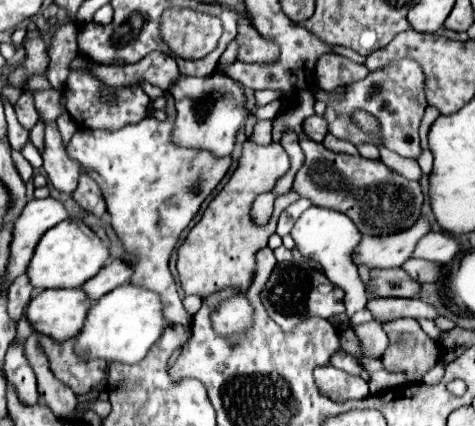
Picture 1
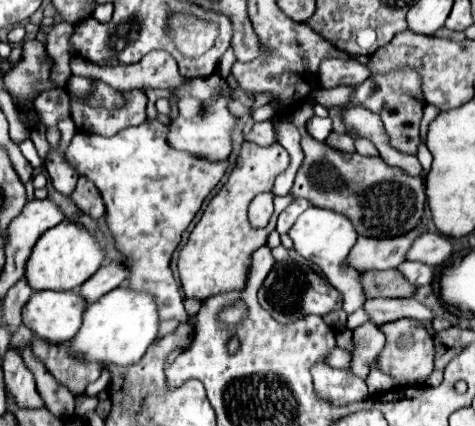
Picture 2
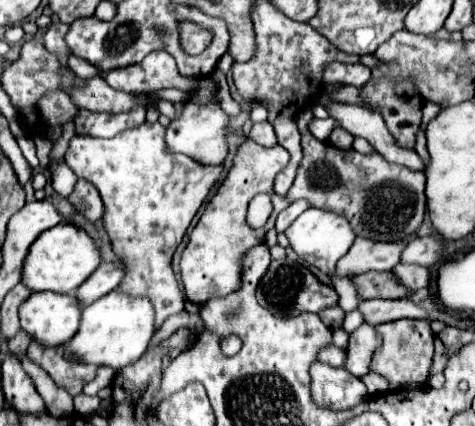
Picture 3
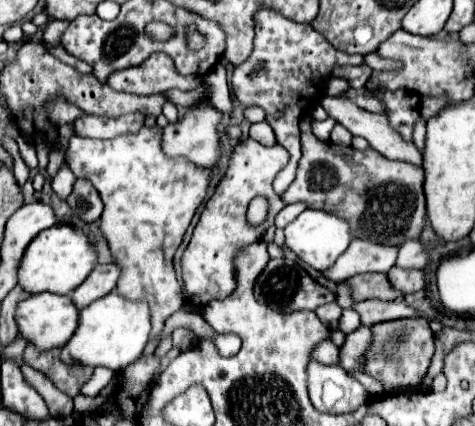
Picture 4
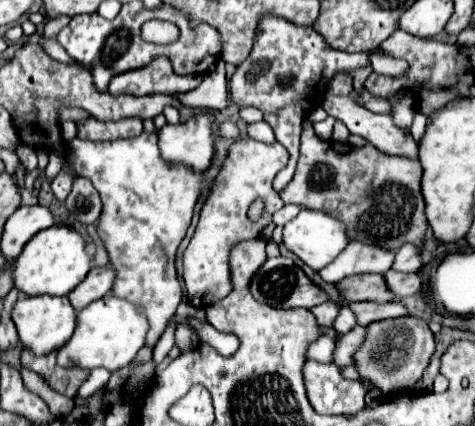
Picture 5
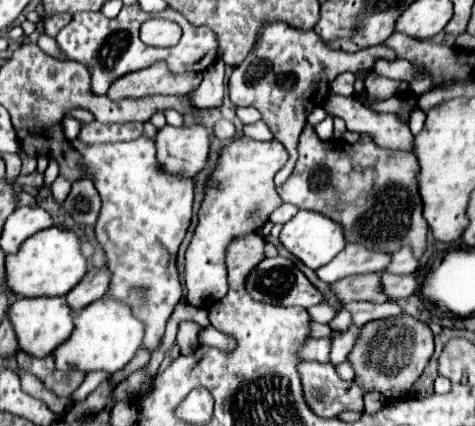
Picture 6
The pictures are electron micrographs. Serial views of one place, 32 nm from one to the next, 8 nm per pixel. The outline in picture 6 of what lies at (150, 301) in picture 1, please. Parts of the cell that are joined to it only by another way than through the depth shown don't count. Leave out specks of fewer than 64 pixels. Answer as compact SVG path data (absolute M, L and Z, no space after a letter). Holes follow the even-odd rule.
M100 298L74 314L72 336L68 336L68 340L64 340L64 344L60 344L60 348L52 352L54 364L60 370L76 368L86 374L94 370L114 374L134 358L142 336L144 336L144 324L132 316L126 304L110 298Z

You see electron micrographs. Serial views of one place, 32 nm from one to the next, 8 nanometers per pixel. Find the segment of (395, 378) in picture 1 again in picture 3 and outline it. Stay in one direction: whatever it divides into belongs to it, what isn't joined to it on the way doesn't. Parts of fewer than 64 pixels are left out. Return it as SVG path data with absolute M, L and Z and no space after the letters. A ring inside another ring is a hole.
M366 374L366 376L360 376L360 380L366 384L368 392L374 396L374 394L384 394L388 390L388 382L382 378L382 376L376 376L376 374Z

